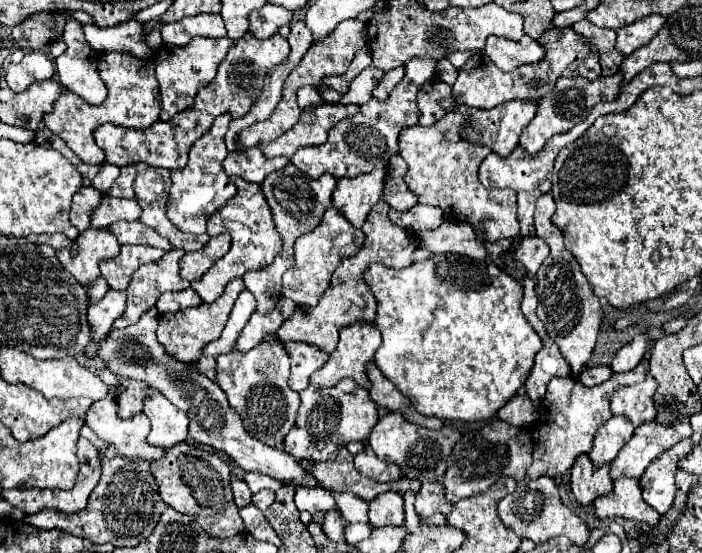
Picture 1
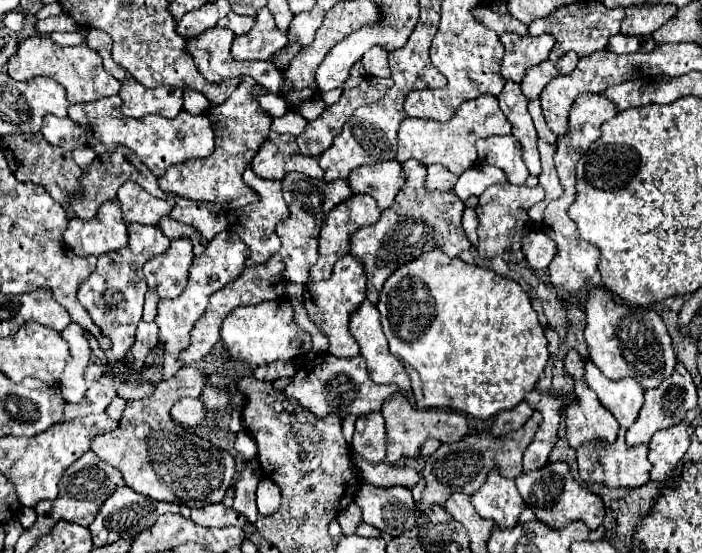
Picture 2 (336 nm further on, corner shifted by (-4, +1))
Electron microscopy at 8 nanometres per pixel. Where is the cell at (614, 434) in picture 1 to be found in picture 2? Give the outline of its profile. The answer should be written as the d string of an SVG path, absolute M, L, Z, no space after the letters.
M586 362L584 366L584 378L590 390L598 394L600 404L612 412L612 416L618 420L618 424L628 430L640 412L640 406L644 404L644 390L640 384L632 382L632 378L624 378L620 382L612 382L596 370L592 362Z

